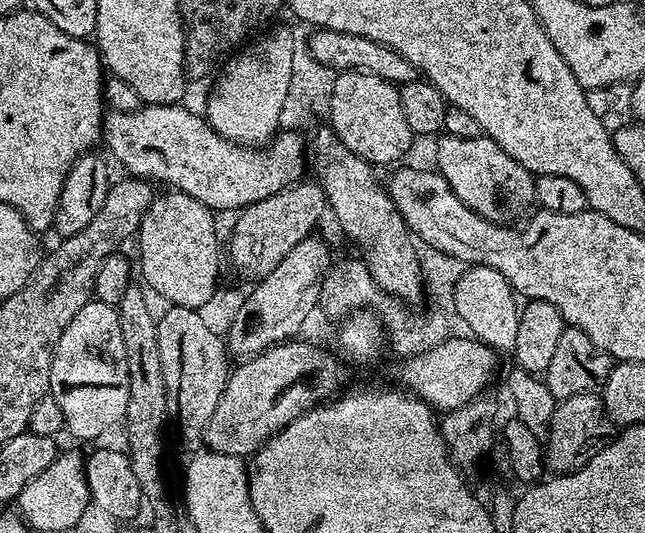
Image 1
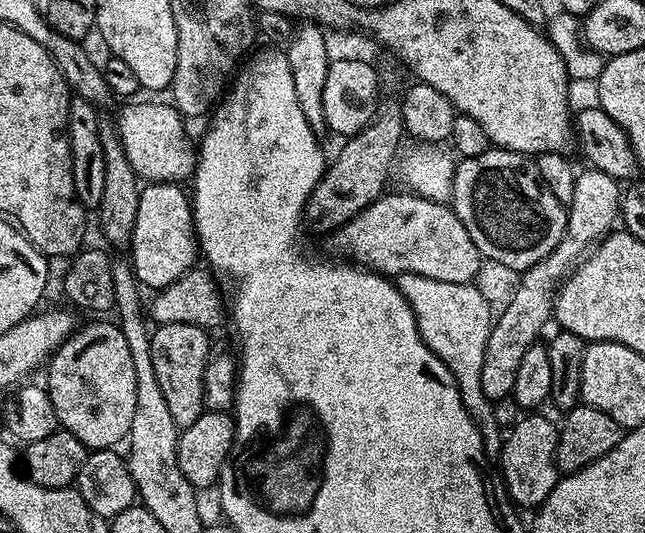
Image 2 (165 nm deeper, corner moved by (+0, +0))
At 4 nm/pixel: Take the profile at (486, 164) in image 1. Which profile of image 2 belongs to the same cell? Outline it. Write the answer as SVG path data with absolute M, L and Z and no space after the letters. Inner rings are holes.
M495 146L457 163L450 207L466 226L466 234L474 238L481 257L510 266L519 274L550 255L568 225L565 201L554 198L535 159Z

